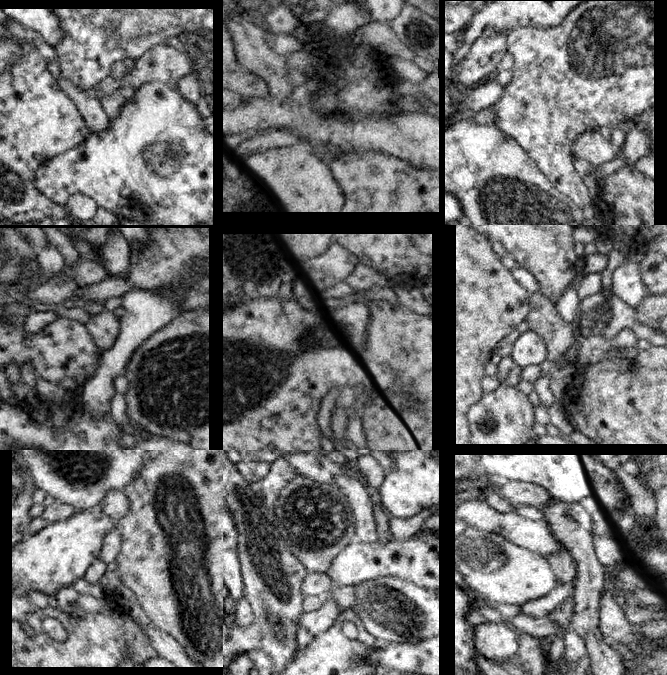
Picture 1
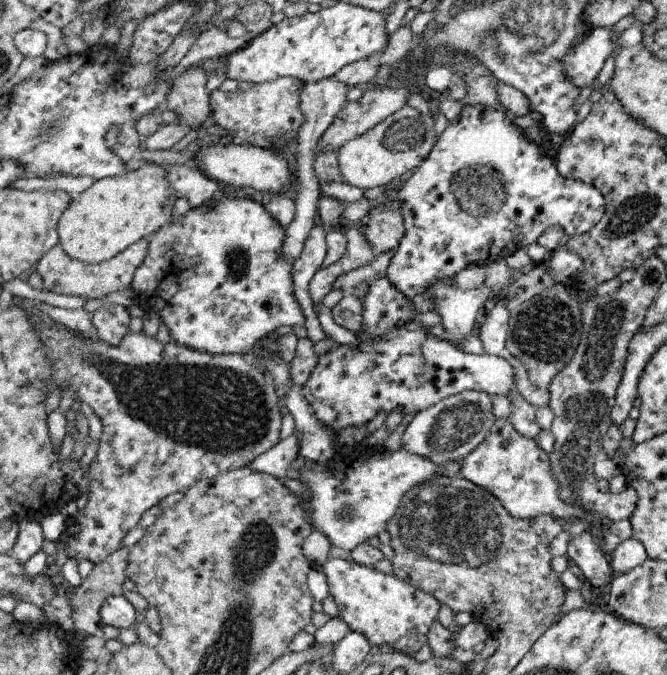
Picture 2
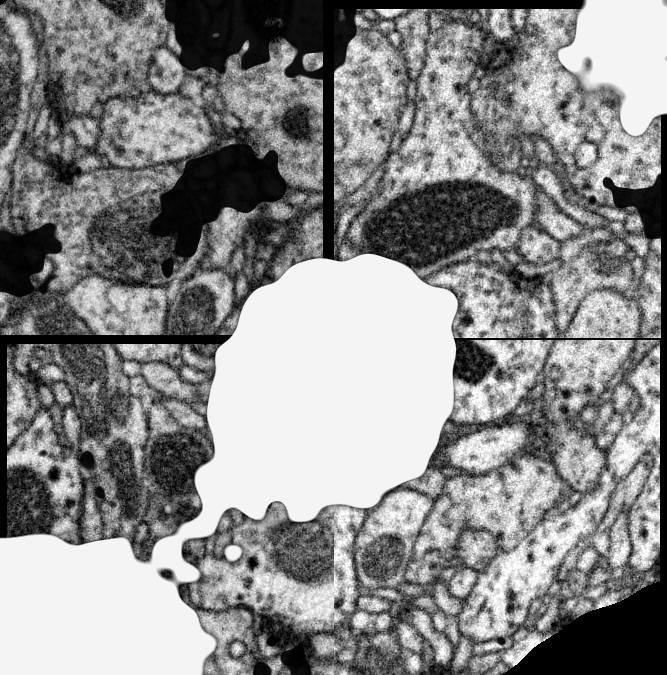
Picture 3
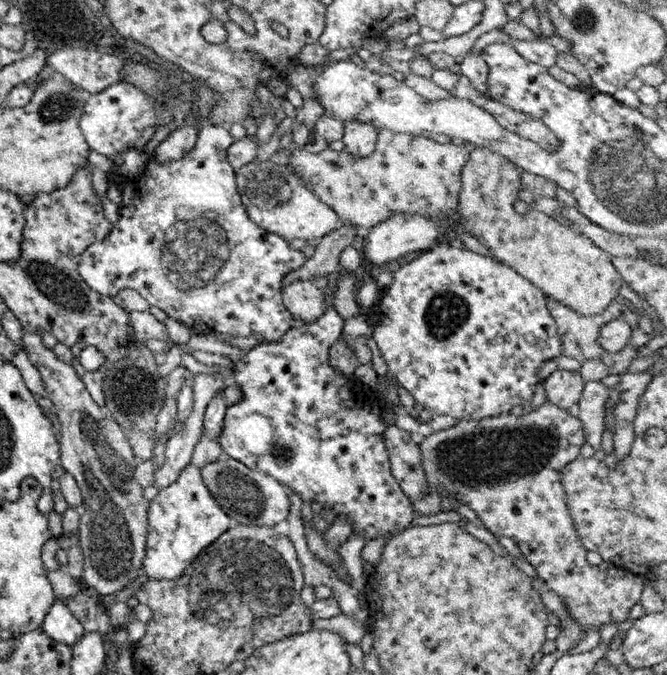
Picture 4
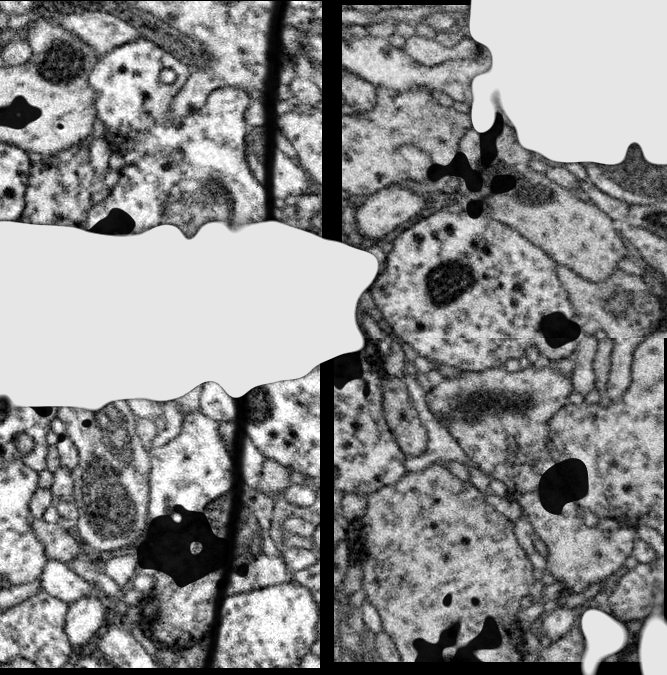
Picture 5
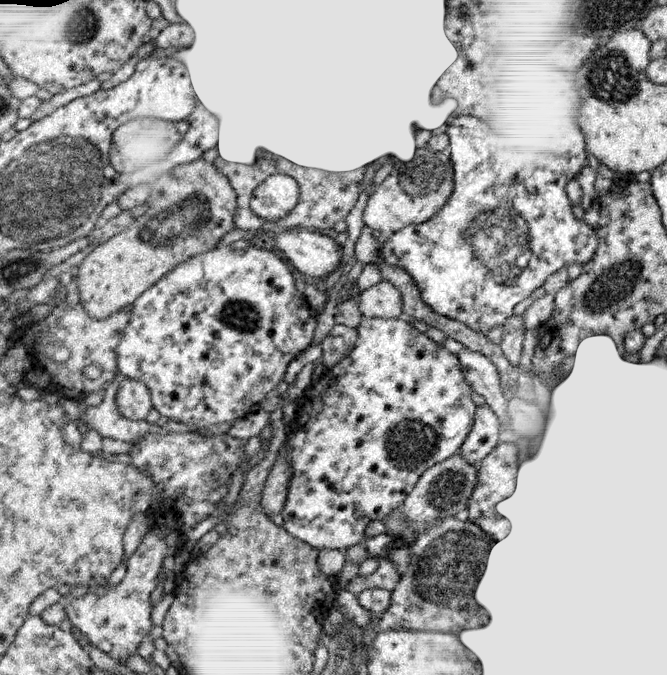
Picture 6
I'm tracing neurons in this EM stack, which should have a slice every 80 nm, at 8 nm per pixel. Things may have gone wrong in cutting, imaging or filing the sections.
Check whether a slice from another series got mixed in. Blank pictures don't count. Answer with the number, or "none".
none

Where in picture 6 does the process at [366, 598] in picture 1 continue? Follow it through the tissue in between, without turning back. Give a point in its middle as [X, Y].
[443, 491]

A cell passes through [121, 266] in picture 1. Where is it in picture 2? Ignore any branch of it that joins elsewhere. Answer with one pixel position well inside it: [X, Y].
[315, 251]

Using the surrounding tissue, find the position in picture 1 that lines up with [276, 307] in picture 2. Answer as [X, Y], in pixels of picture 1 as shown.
[136, 276]

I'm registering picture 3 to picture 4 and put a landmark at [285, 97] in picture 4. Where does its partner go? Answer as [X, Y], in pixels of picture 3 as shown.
[444, 629]

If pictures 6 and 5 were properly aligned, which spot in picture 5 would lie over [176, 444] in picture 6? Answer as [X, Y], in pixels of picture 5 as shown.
[512, 389]

